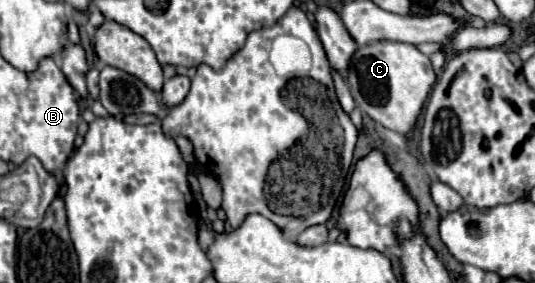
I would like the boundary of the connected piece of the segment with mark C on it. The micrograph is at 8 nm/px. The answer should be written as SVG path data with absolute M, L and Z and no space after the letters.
M375 41L357 47L347 69L347 83L355 105L373 121L407 137L411 135L415 119L435 83L435 77L437 75L431 67L429 57L415 45L399 41Z

